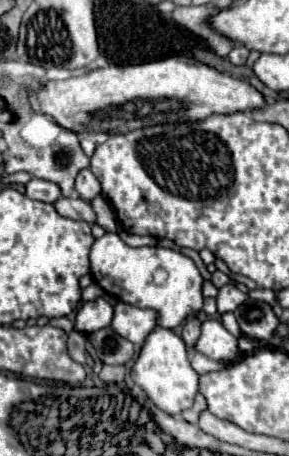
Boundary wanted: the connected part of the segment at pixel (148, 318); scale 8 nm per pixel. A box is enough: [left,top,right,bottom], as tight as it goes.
[111,303,157,345]

